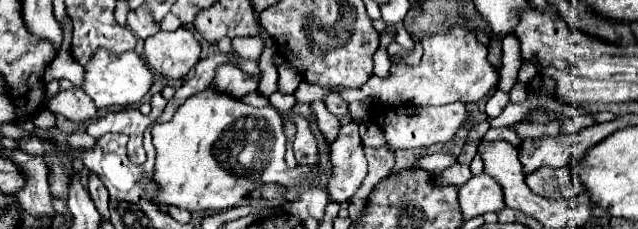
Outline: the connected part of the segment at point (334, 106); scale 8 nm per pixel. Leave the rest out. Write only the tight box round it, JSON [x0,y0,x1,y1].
[326,96,352,120]

